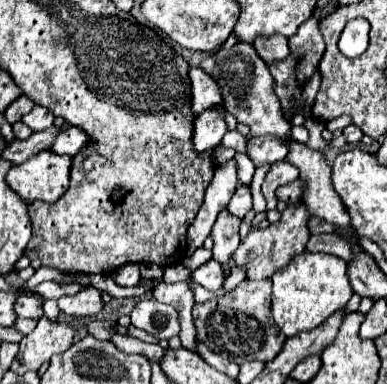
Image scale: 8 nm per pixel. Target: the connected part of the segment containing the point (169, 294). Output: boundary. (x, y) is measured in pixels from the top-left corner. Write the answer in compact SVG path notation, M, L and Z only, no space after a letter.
M176 282L176 284L158 284L152 290L152 296L158 302L172 304L180 314L180 340L182 346L188 350L194 350L194 322L192 322L192 306L194 306L194 292L188 282Z

